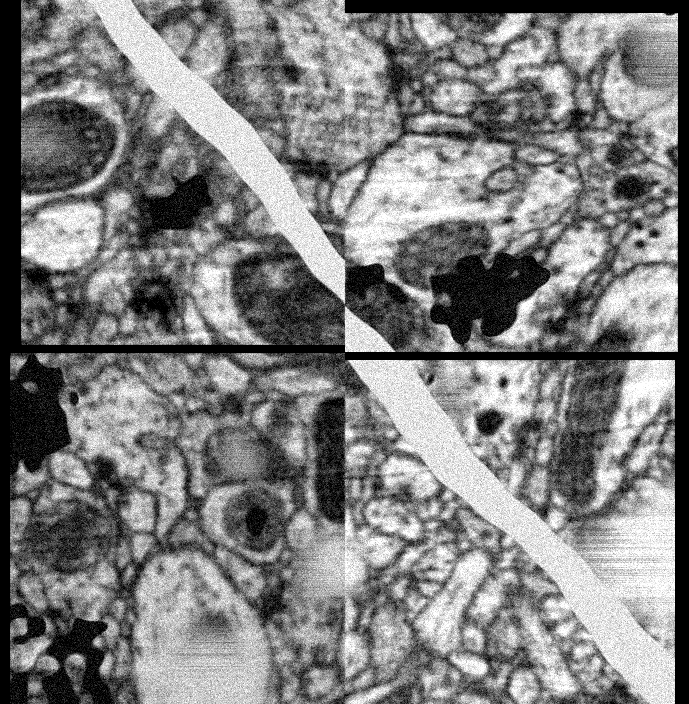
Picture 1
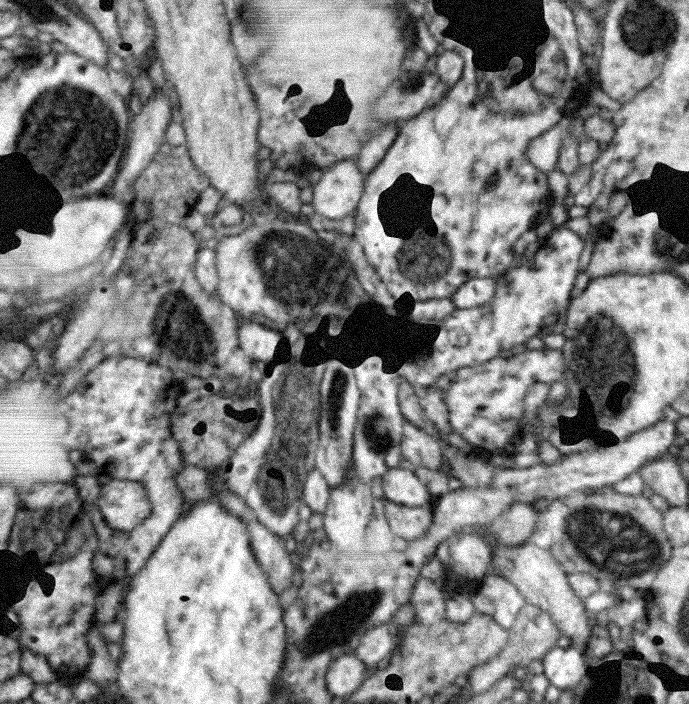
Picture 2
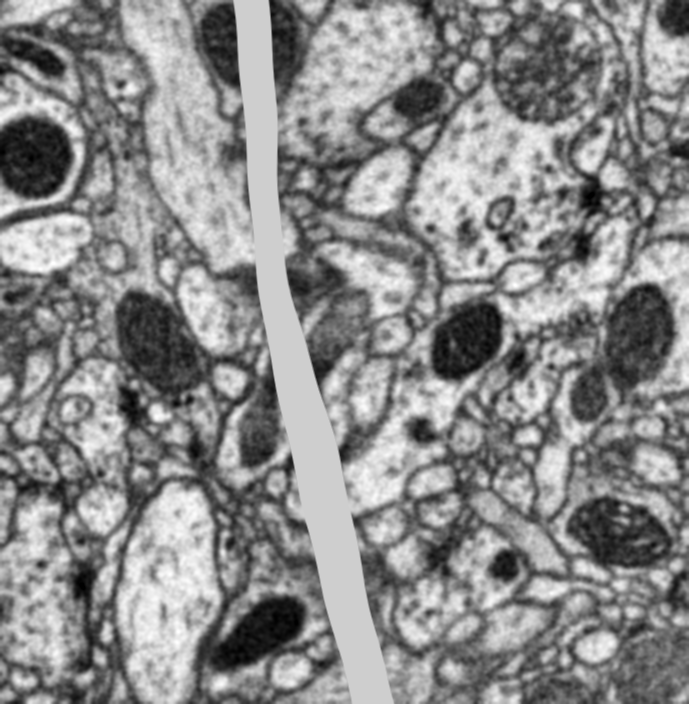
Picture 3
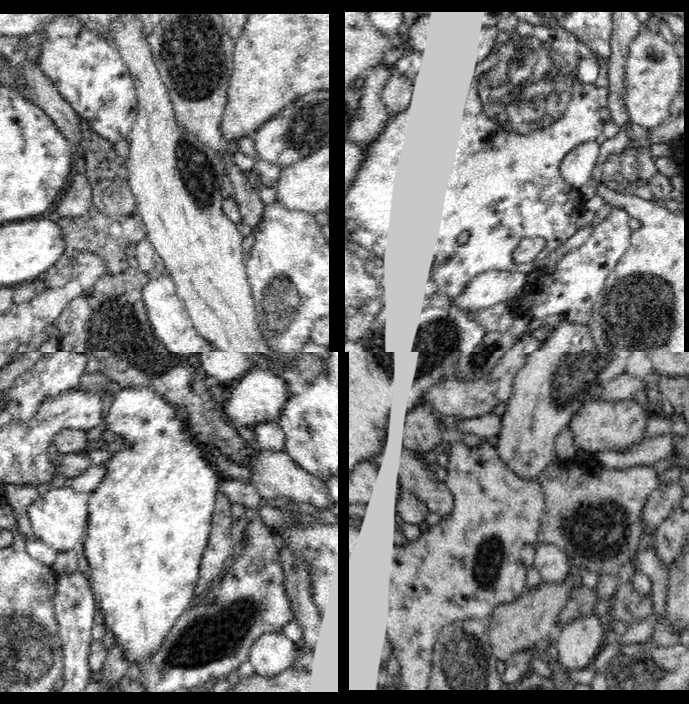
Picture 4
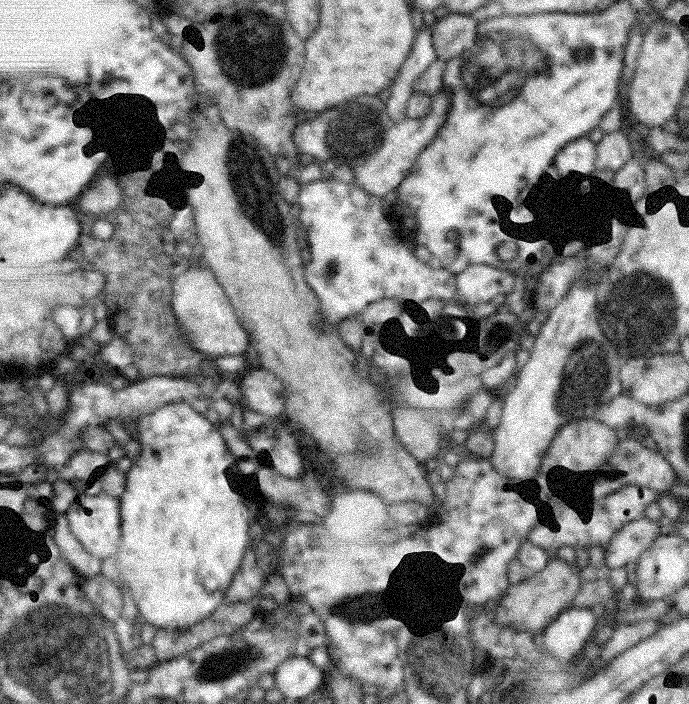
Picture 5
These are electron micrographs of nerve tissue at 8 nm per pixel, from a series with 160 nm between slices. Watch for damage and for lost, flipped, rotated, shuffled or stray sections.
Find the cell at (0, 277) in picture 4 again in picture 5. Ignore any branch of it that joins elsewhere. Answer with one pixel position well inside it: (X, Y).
(29, 234)

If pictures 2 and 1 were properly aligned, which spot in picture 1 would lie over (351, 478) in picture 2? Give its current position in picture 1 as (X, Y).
(341, 504)

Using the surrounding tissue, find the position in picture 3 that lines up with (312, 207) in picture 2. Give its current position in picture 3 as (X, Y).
(325, 222)

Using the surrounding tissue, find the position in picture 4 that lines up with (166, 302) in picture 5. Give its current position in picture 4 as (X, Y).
(121, 315)

